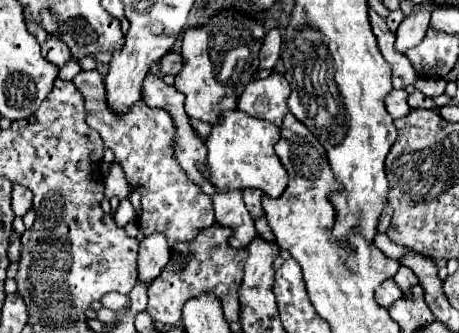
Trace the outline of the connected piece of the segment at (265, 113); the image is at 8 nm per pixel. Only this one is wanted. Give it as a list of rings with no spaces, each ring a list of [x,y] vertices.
[[[272,70],[272,74],[264,80],[248,82],[242,96],[238,98],[236,108],[250,116],[258,116],[262,120],[280,126],[284,112],[288,112],[286,106],[288,92],[290,92],[290,84],[284,78],[284,74]]]

